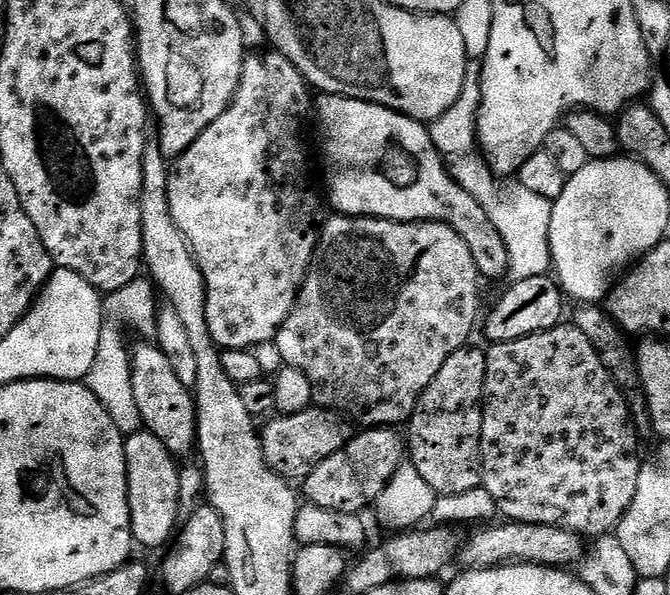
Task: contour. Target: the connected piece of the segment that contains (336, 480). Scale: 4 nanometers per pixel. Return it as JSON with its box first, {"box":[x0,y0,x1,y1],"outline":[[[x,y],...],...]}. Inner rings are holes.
{"box":[303,426,406,514],"outline":[[[372,426],[360,431],[353,435],[346,446],[342,446],[342,450],[338,450],[338,454],[330,454],[330,458],[326,458],[309,476],[304,477],[303,499],[307,503],[322,506],[322,510],[357,514],[363,513],[363,508],[371,509],[375,505],[390,478],[394,478],[401,464],[405,463],[406,440],[392,426]]]}

